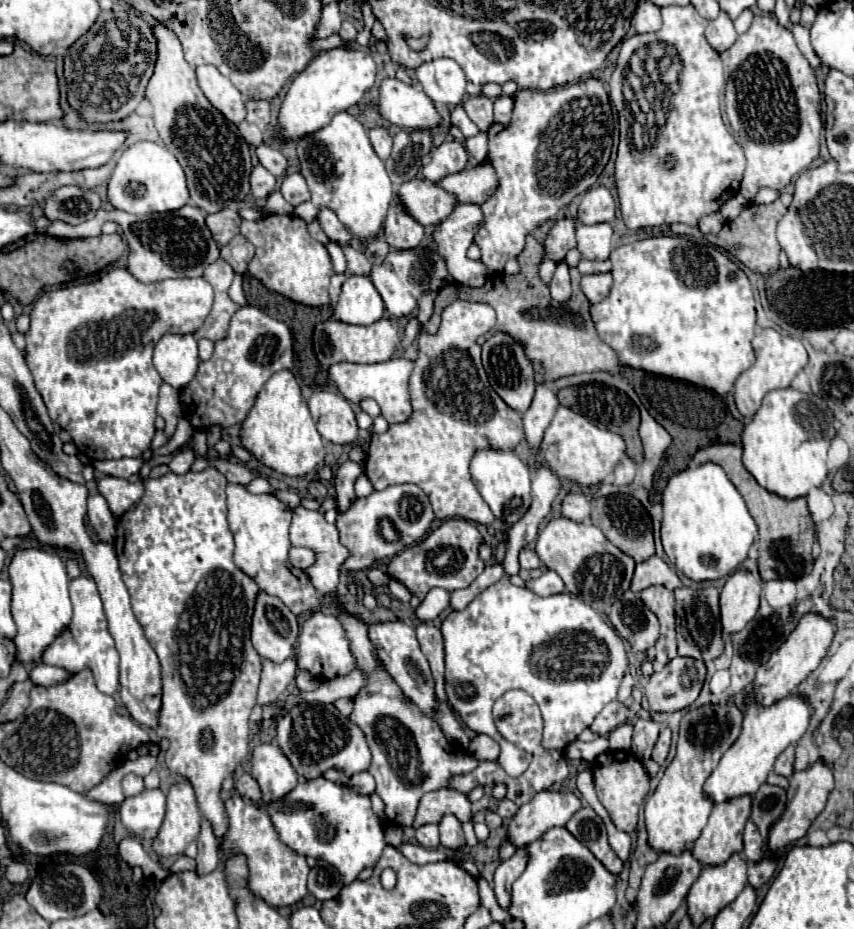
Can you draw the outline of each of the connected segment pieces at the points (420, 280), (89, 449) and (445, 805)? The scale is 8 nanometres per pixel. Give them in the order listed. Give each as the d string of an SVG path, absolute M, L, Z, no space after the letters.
M400 250L400 252L390 252L386 256L386 264L376 264L372 266L370 280L374 282L378 294L382 296L386 310L392 316L410 316L416 308L418 298L426 290L440 290L446 282L452 282L450 274L446 272L444 260L434 252L434 250Z
M110 266L98 280L70 284L44 292L30 312L26 364L46 402L52 422L66 430L76 448L90 460L140 456L154 436L158 388L162 378L152 366L152 350L164 334L194 334L202 328L214 302L214 290L204 278L172 278L142 284L126 268Z
M436 790L428 792L422 796L418 814L414 820L414 828L420 828L424 824L438 824L442 816L454 814L460 822L470 822L472 820L472 802L468 800L466 794L456 792L456 790Z

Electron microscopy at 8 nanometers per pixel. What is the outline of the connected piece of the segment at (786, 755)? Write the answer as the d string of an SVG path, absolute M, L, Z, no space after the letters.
M794 746L786 748L786 750L782 752L782 756L778 756L778 760L774 762L774 772L780 774L780 776L790 778L792 772L794 772L794 770L792 770L792 762L794 762Z

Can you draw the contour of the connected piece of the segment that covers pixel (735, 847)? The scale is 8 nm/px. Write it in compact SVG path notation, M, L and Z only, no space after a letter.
M750 796L716 804L702 834L694 842L694 858L704 866L724 864L732 854L742 852L742 830L750 818Z

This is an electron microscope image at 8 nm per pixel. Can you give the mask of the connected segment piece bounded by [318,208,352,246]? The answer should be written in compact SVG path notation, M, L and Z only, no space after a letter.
M328 208L320 210L320 212L318 212L318 222L320 222L324 234L326 234L332 242L336 242L336 244L340 244L340 246L348 246L348 244L352 242L352 236L350 236L348 228L336 218L336 214L334 214L332 210L328 210Z

